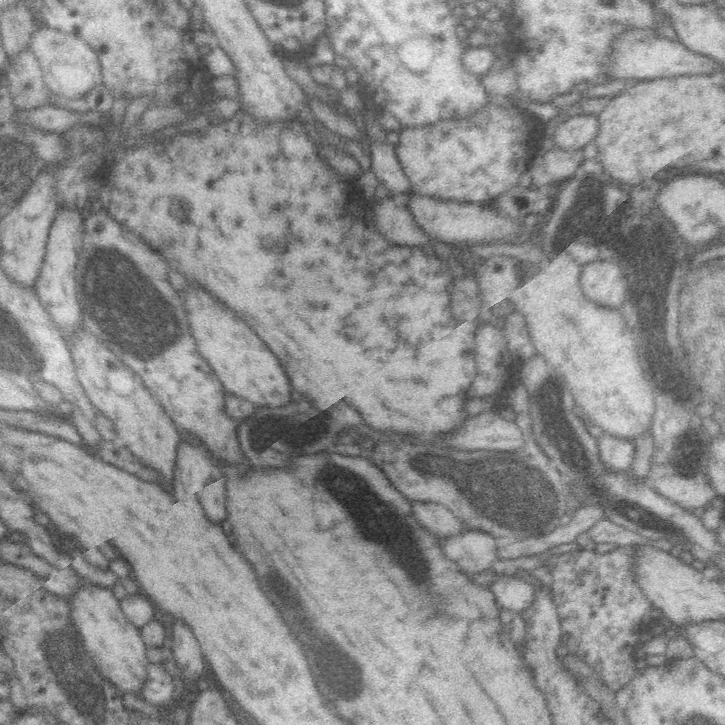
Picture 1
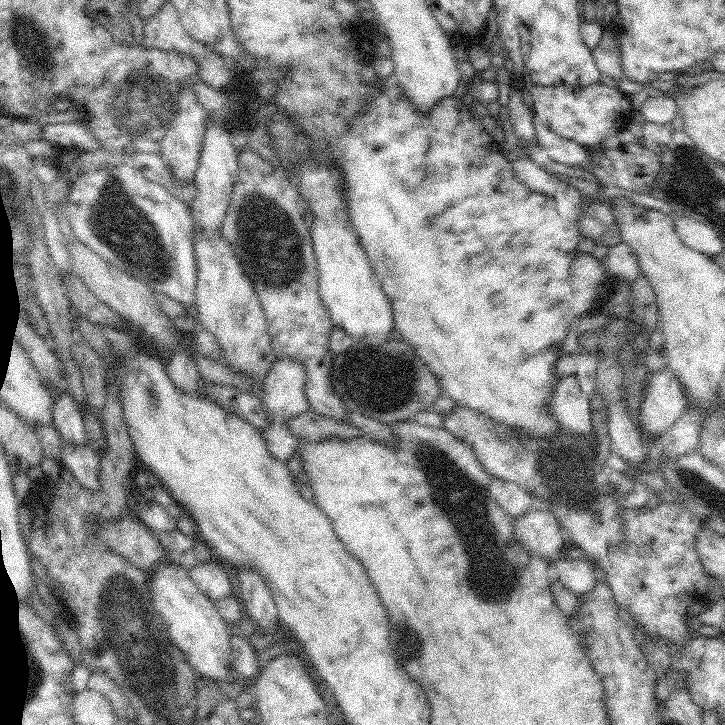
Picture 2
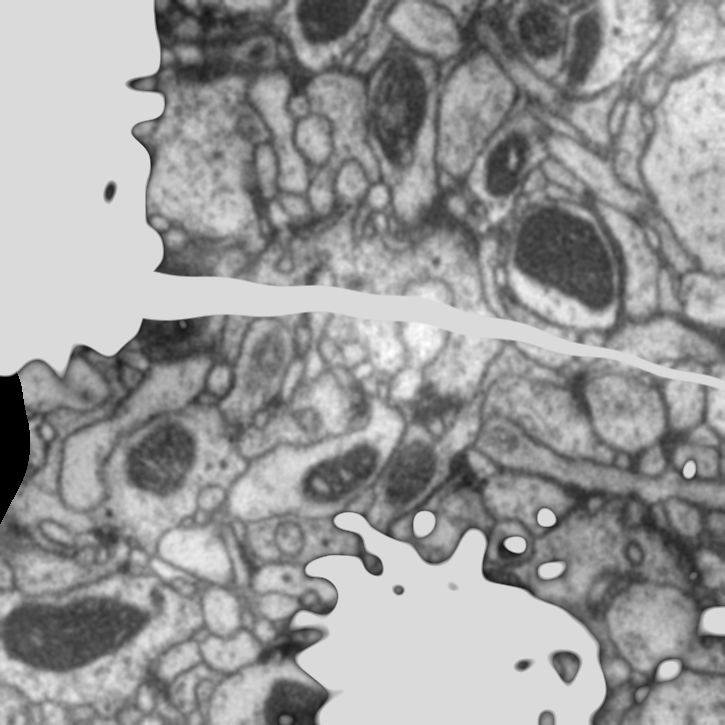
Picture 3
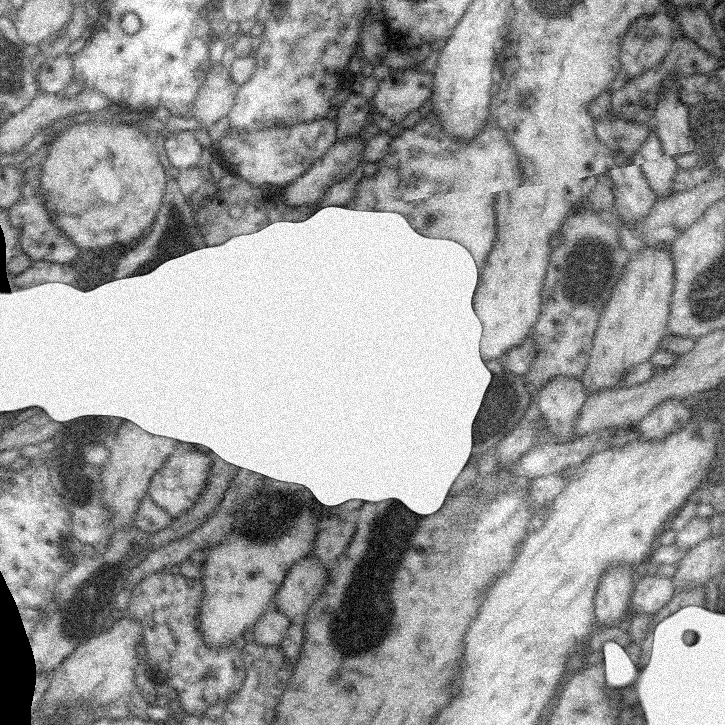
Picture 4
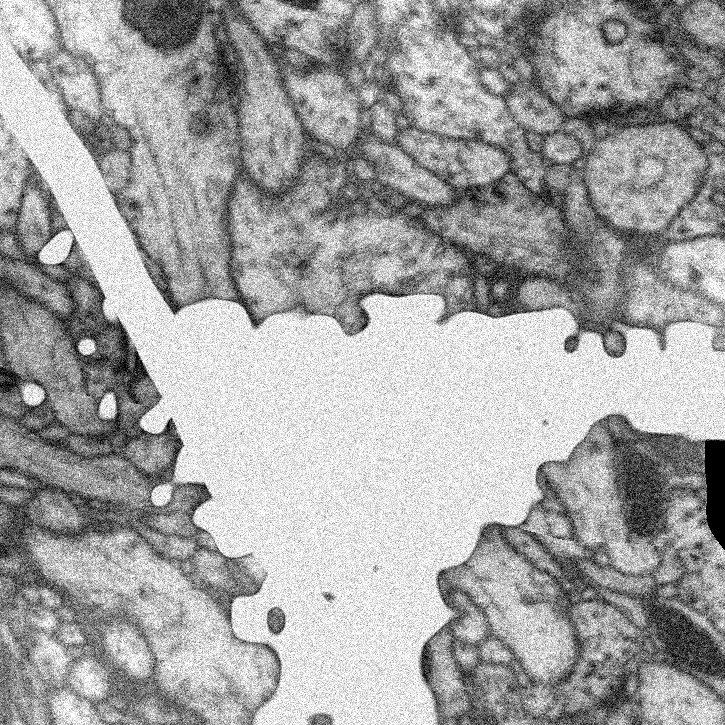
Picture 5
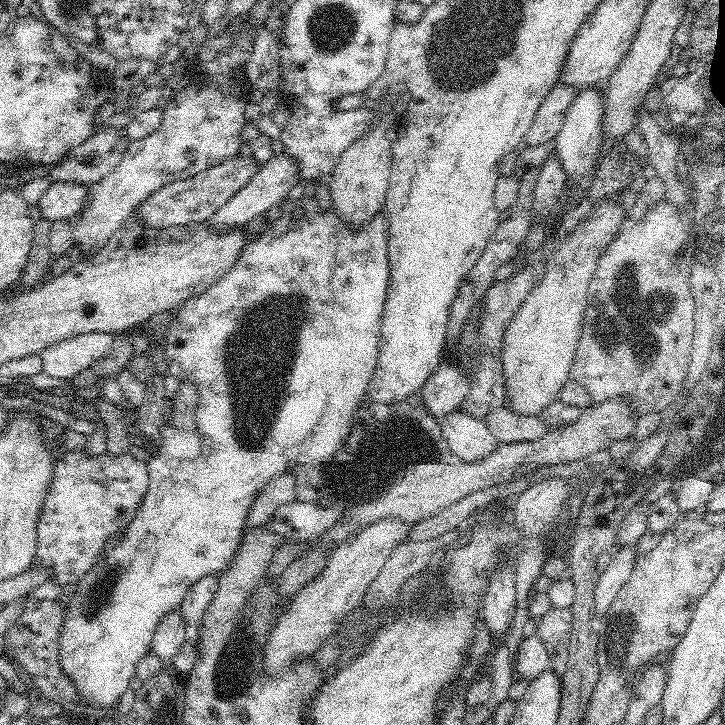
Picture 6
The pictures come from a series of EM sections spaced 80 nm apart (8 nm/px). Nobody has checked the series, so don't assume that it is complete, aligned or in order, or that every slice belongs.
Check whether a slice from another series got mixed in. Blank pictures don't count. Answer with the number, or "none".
3

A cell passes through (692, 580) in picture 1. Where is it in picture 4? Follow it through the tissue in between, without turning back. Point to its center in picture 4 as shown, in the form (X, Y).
(99, 681)

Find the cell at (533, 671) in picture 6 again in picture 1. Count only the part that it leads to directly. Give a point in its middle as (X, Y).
(138, 609)

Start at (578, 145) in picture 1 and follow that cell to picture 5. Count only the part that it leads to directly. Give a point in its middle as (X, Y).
(564, 148)

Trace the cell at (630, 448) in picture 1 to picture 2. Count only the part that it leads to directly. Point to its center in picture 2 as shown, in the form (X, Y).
(662, 409)

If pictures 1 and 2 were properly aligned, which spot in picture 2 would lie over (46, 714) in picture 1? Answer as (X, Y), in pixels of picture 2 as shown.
(104, 688)

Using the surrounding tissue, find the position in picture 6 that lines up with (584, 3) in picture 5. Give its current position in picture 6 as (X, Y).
(49, 43)

